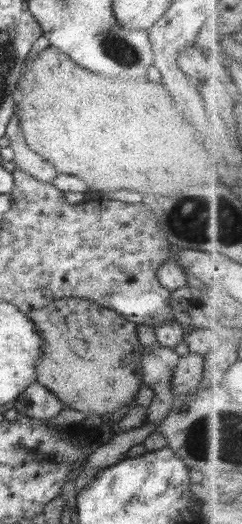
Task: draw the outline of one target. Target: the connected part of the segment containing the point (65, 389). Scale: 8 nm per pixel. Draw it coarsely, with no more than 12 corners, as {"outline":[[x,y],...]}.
{"outline":[[89,298],[27,315],[36,380],[87,416],[133,406],[137,324]]}

